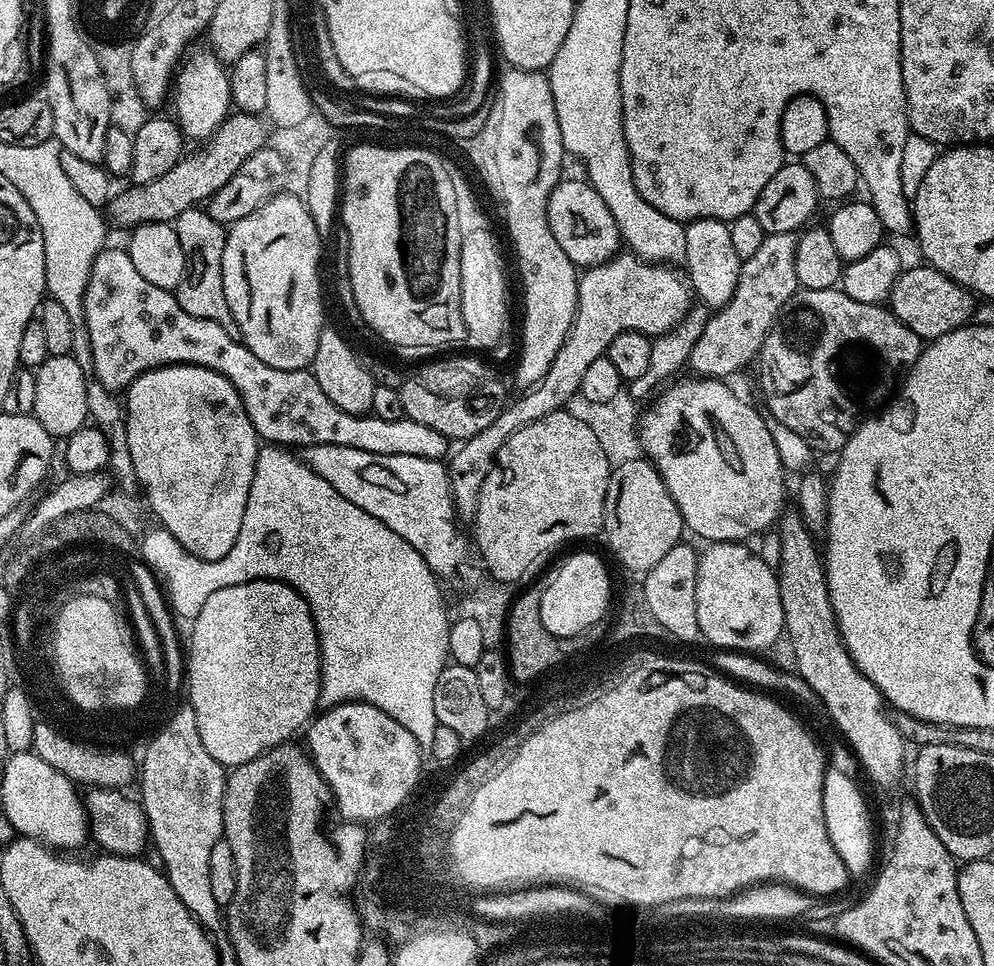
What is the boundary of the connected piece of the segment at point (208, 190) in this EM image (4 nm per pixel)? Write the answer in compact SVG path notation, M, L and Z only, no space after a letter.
M237 111L235 114L229 114L215 134L203 141L202 146L197 147L200 148L197 152L189 151L181 156L174 170L166 170L166 174L162 174L162 178L154 182L132 184L125 192L117 191L110 201L113 222L121 224L125 230L131 230L137 224L146 222L166 224L174 222L178 214L182 214L182 210L190 210L211 201L212 196L222 186L226 186L235 172L243 166L246 158L265 147L263 123L265 124L265 121L259 115L251 112Z

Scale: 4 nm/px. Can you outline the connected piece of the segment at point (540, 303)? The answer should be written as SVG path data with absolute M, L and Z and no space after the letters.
M509 67L508 72L499 73L498 83L491 97L489 118L485 130L488 134L500 134L498 150L494 158L498 160L500 172L486 181L492 195L500 199L504 207L504 220L508 223L508 236L512 239L512 248L516 251L516 260L520 263L520 280L524 283L524 333L520 336L520 361L516 364L516 380L521 389L535 388L540 379L550 370L562 342L566 342L570 326L574 322L576 303L578 302L578 269L566 258L566 250L558 246L554 234L550 234L548 221L548 199L554 186L561 181L563 162L566 157L562 130L558 130L558 114L554 110L554 94L550 82L543 71L524 72L521 68Z

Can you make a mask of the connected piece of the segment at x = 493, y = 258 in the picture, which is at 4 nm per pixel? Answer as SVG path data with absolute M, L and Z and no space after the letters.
M479 226L467 229L460 250L461 308L465 338L472 338L467 347L478 351L496 347L508 322L506 276L504 262L495 236Z

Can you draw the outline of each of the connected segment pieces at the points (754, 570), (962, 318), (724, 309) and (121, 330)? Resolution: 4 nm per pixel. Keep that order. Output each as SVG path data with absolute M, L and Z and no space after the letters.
M727 540L721 544L712 542L705 552L699 553L698 586L694 586L694 602L698 606L698 626L701 637L709 640L716 650L731 650L760 654L776 639L785 635L784 615L782 614L782 594L778 586L778 575L762 558L744 542Z
M905 267L894 282L894 290L889 294L886 304L902 323L910 326L910 330L920 336L921 341L927 342L936 340L942 334L950 334L950 330L969 323L978 300L969 288L963 288L937 268L923 267Z
M796 232L765 235L758 251L743 261L733 296L705 319L698 342L694 342L694 348L686 356L686 363L696 371L693 373L697 377L713 380L732 378L728 376L742 371L751 360L753 363L759 357L768 331L784 311L784 303L798 291L794 274L797 239Z
M105 246L94 258L92 269L90 270L90 278L86 286L86 294L84 295L83 328L88 331L88 341L90 342L90 354L92 355L91 375L94 377L95 383L102 385L107 392L113 394L123 393L134 382L134 378L146 374L146 370L150 370L151 368L161 368L167 364L197 364L198 366L206 366L218 374L222 374L222 378L226 378L231 382L236 393L240 395L241 402L244 403L244 409L254 426L257 436L260 437L261 441L267 442L269 445L292 446L288 444L300 444L299 447L301 449L308 448L312 444L321 444L322 446L354 446L354 450L370 450L370 454L414 454L414 458L430 458L431 460L444 460L449 455L450 441L442 434L438 434L438 430L430 430L430 426L422 426L422 422L414 422L407 418L395 420L394 422L386 422L386 418L378 418L371 414L363 416L350 414L346 410L334 406L334 402L330 402L330 398L326 398L326 393L322 390L322 386L318 386L318 382L313 378L311 371L303 368L299 368L298 370L278 370L274 366L266 366L266 362L262 362L262 358L258 358L258 354L254 354L240 340L230 338L230 334L226 334L226 330L222 330L222 326L218 326L218 322L210 322L210 318L194 318L194 314L186 314L186 310L182 310L182 306L178 306L175 291L163 288L162 286L154 286L151 282L146 282L146 278L142 278L142 274L138 274L138 269L134 267L134 262L130 262L130 254L123 247L112 248L112 246Z

